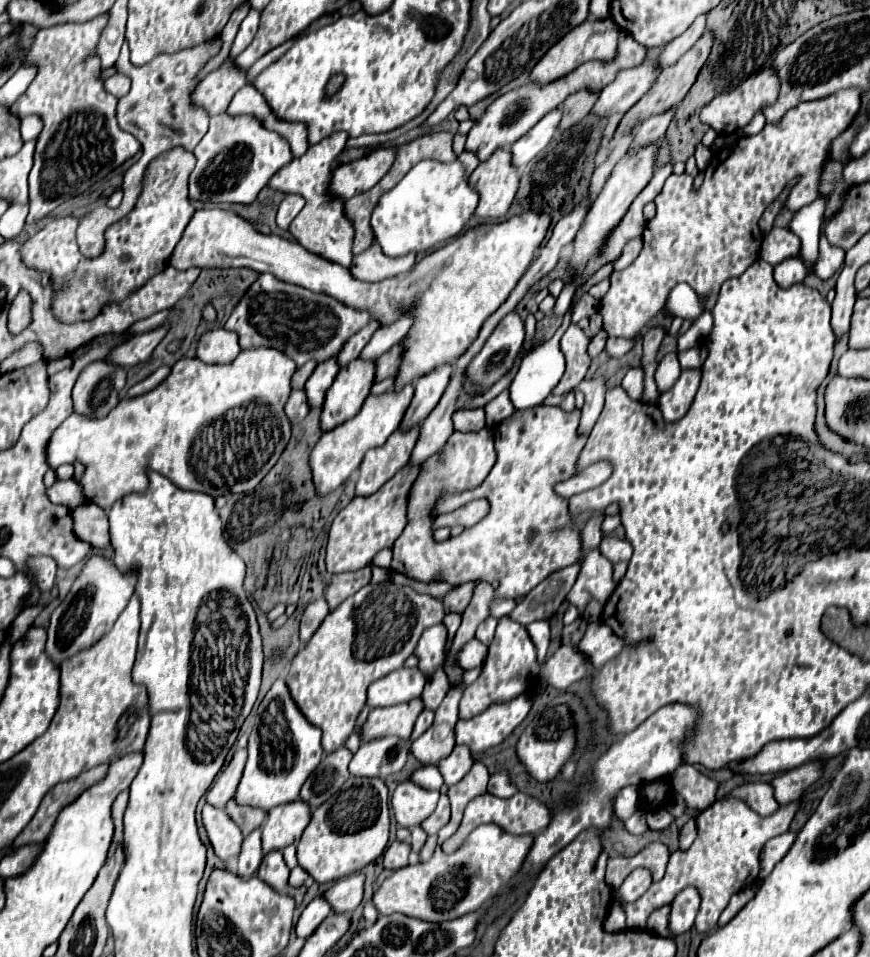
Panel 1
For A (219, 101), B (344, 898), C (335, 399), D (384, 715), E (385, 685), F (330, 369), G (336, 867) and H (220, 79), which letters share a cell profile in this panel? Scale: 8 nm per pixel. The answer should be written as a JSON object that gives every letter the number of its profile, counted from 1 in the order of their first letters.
{"A":1,"B":2,"C":3,"D":4,"E":5,"F":6,"G":7,"H":1}

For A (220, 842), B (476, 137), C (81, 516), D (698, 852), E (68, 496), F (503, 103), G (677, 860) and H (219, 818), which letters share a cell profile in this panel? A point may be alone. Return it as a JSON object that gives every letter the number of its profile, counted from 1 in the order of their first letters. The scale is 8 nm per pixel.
{"A":1,"B":2,"C":3,"D":4,"E":5,"F":2,"G":4,"H":1}

